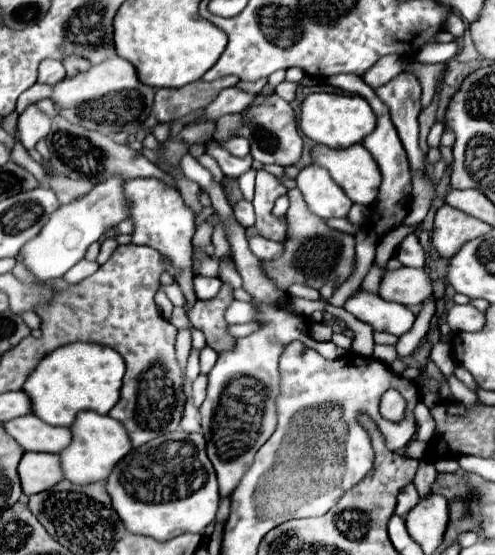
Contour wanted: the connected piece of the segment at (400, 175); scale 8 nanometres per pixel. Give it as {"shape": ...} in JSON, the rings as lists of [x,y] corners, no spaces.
{"shape":[[[334,75],[334,77],[328,77],[326,79],[328,85],[334,85],[334,87],[340,87],[344,91],[350,91],[350,93],[358,93],[362,97],[366,97],[366,101],[370,103],[372,111],[376,113],[378,117],[378,125],[374,129],[374,133],[370,133],[366,139],[364,139],[364,147],[372,153],[372,157],[376,159],[378,167],[380,167],[380,173],[382,173],[382,185],[380,185],[380,195],[378,195],[378,201],[376,205],[372,207],[372,229],[376,233],[388,233],[390,229],[394,227],[400,227],[406,213],[408,213],[408,207],[410,207],[410,201],[412,201],[412,175],[410,175],[410,165],[408,165],[408,159],[406,159],[406,151],[400,143],[400,137],[398,137],[398,131],[390,119],[390,109],[384,101],[380,101],[380,97],[376,95],[376,91],[372,87],[368,87],[360,77],[352,77],[352,75]]]}

